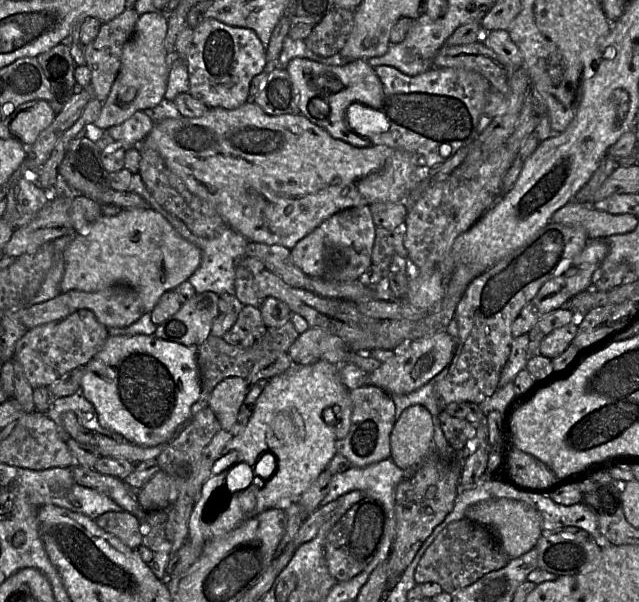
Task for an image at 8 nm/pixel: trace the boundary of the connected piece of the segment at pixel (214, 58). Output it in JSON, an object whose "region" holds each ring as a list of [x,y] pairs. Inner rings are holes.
{"region":[[[203,19],[193,30],[186,55],[189,94],[208,108],[234,110],[250,100],[252,79],[264,72],[266,51],[257,34],[248,28],[233,27],[216,19]]]}

